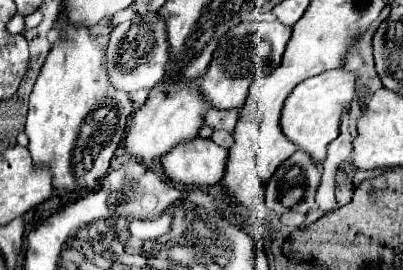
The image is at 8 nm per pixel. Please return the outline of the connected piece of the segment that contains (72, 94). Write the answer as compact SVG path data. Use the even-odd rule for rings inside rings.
M63 18L57 22L61 26L61 32L65 40L61 44L55 44L53 50L49 52L41 74L35 82L35 88L29 98L29 114L27 114L27 124L25 124L25 134L29 136L29 154L33 160L33 166L47 166L53 176L53 188L73 192L79 188L91 190L95 188L101 178L107 174L109 160L113 158L115 148L119 146L127 120L133 112L133 102L129 96L121 90L115 90L107 82L107 72L103 70L103 54L105 46L109 42L111 26L109 18L101 20L93 28L77 28L65 22Z

